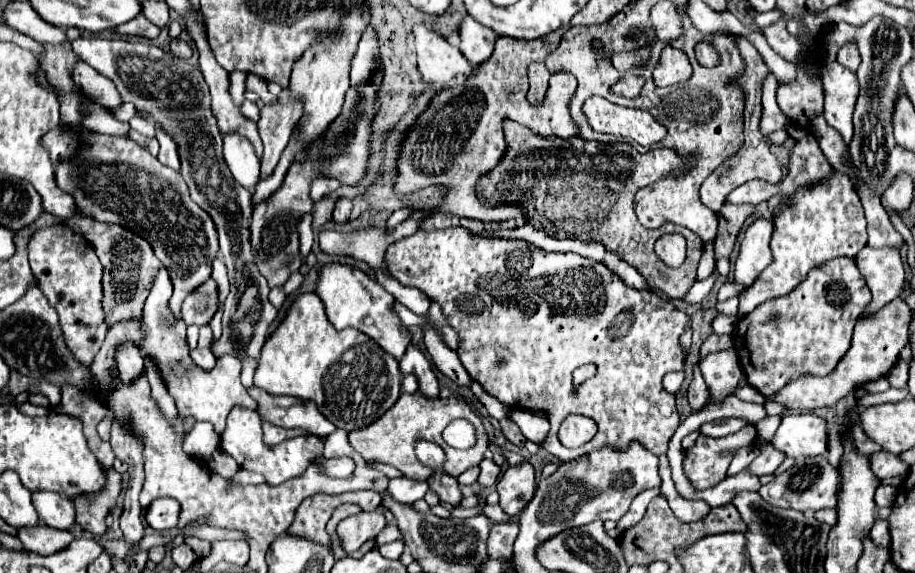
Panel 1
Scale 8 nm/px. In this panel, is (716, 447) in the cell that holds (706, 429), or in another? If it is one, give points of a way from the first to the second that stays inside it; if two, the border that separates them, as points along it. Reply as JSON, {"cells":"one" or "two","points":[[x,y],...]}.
{"cells":"two","points":[[700,435],[708,436],[709,438],[722,438],[738,432],[748,423]]}

